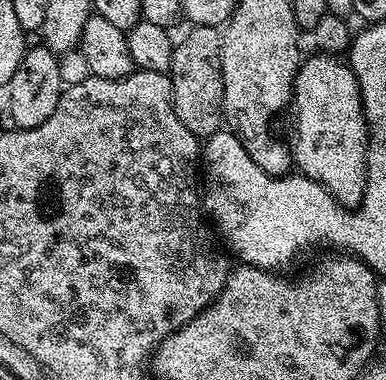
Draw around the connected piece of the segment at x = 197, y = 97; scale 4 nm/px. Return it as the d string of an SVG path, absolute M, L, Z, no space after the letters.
M191 26L183 39L175 42L169 77L171 103L177 112L177 120L189 128L196 138L206 140L224 125L223 77L221 76L221 52L223 36L213 26Z

